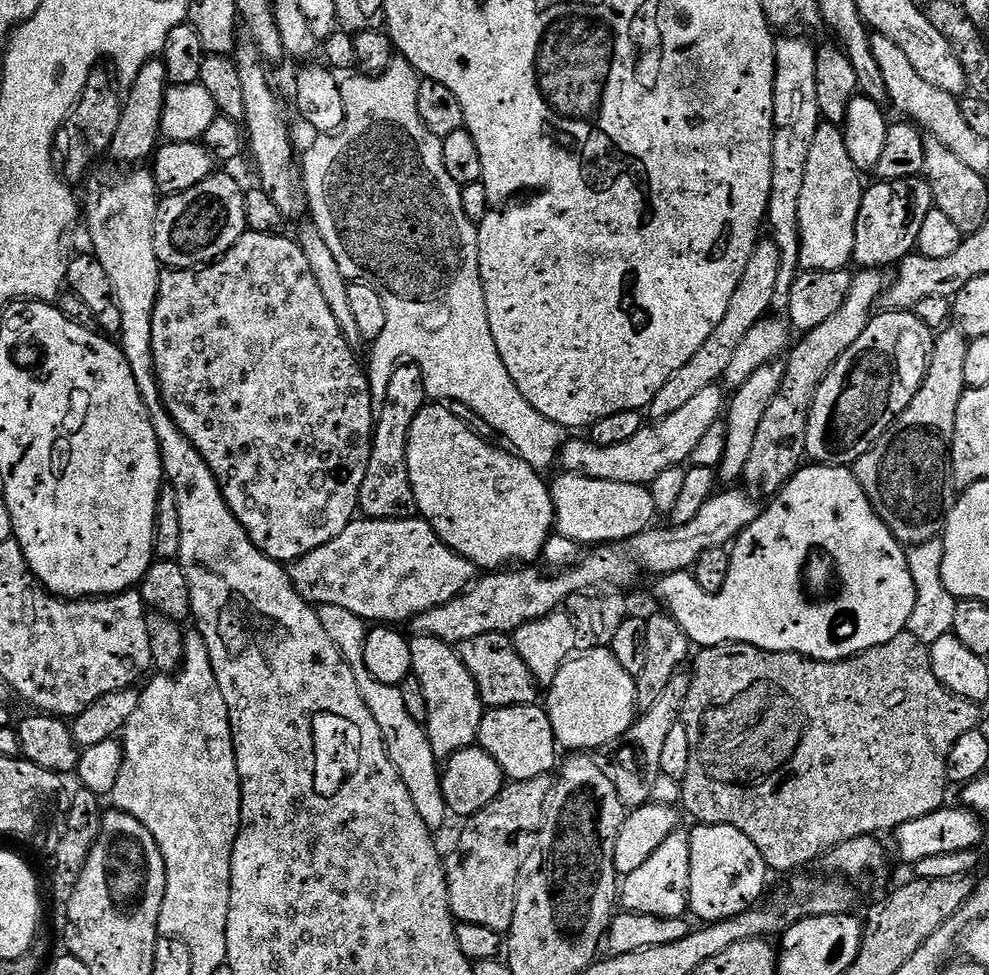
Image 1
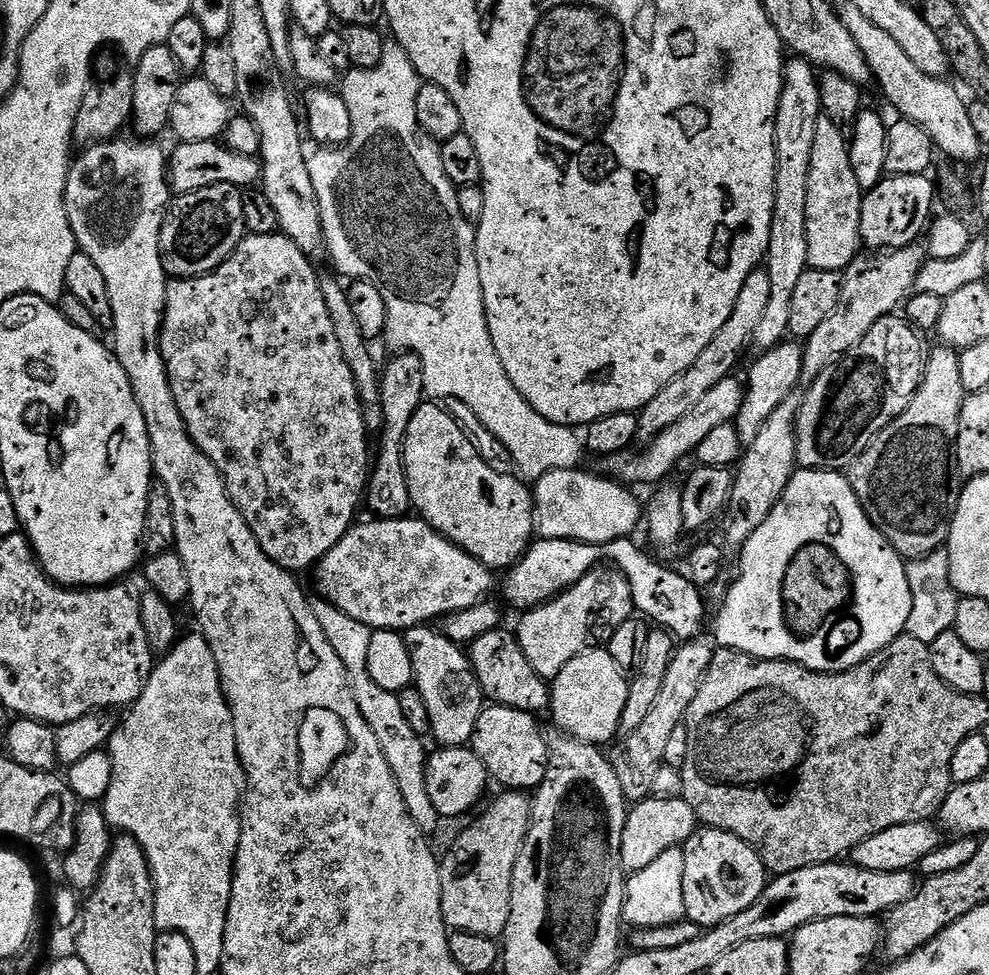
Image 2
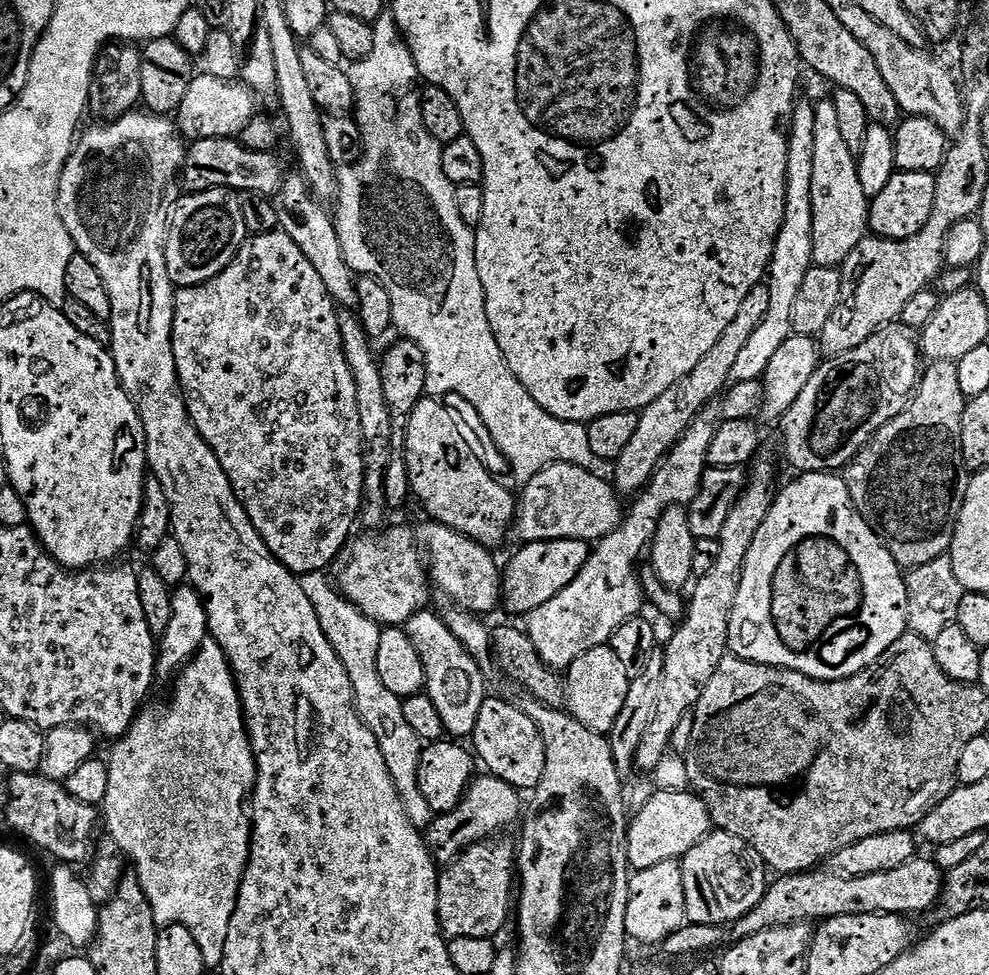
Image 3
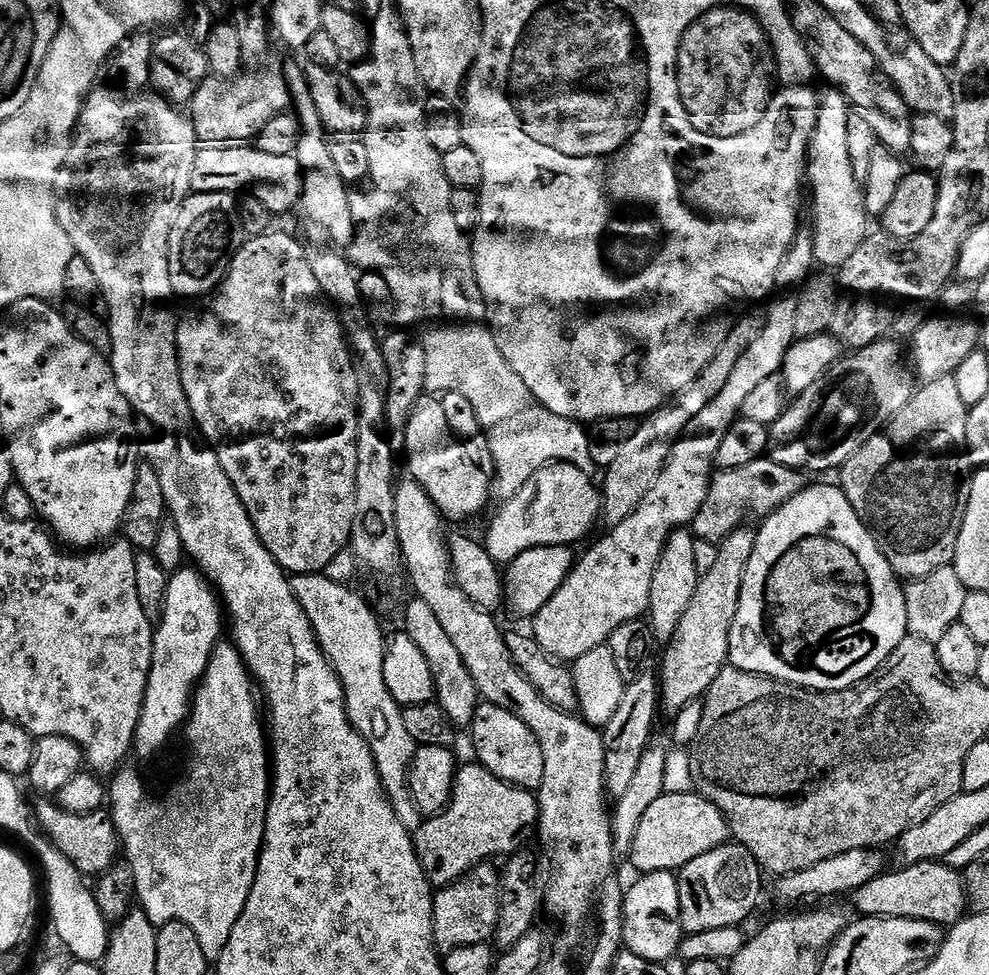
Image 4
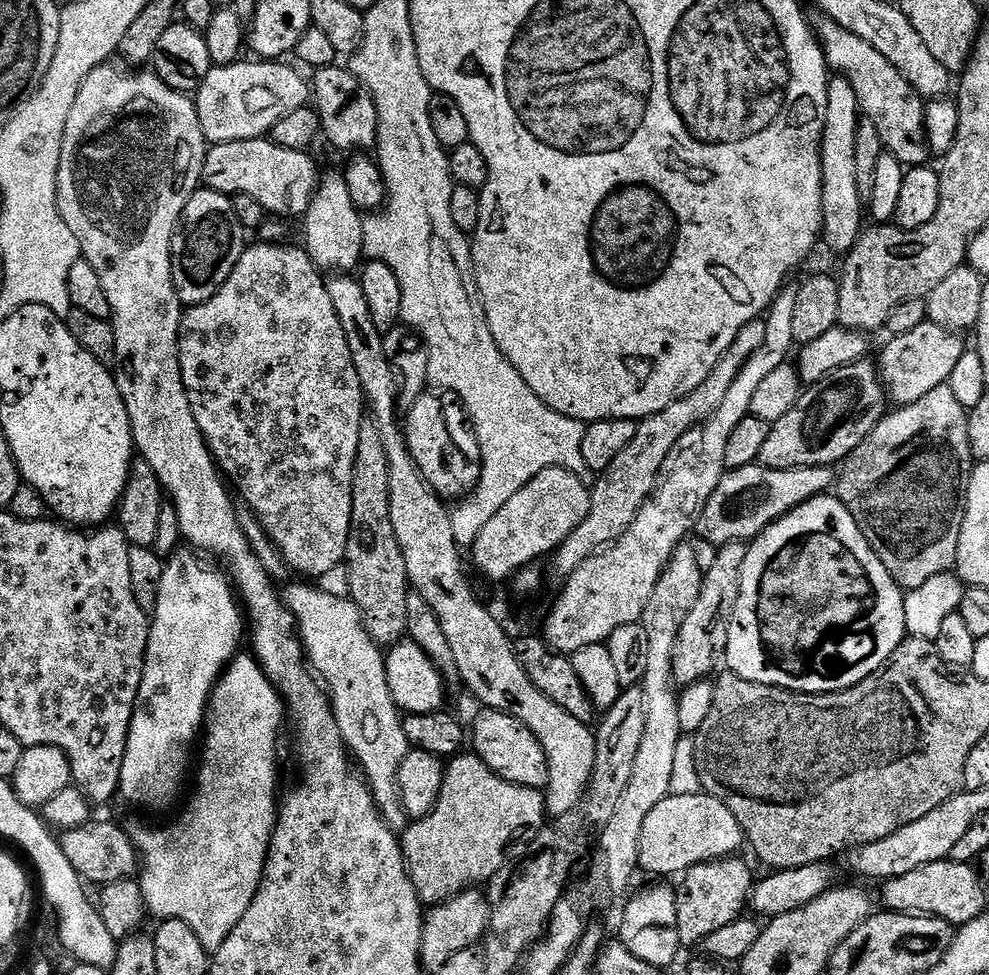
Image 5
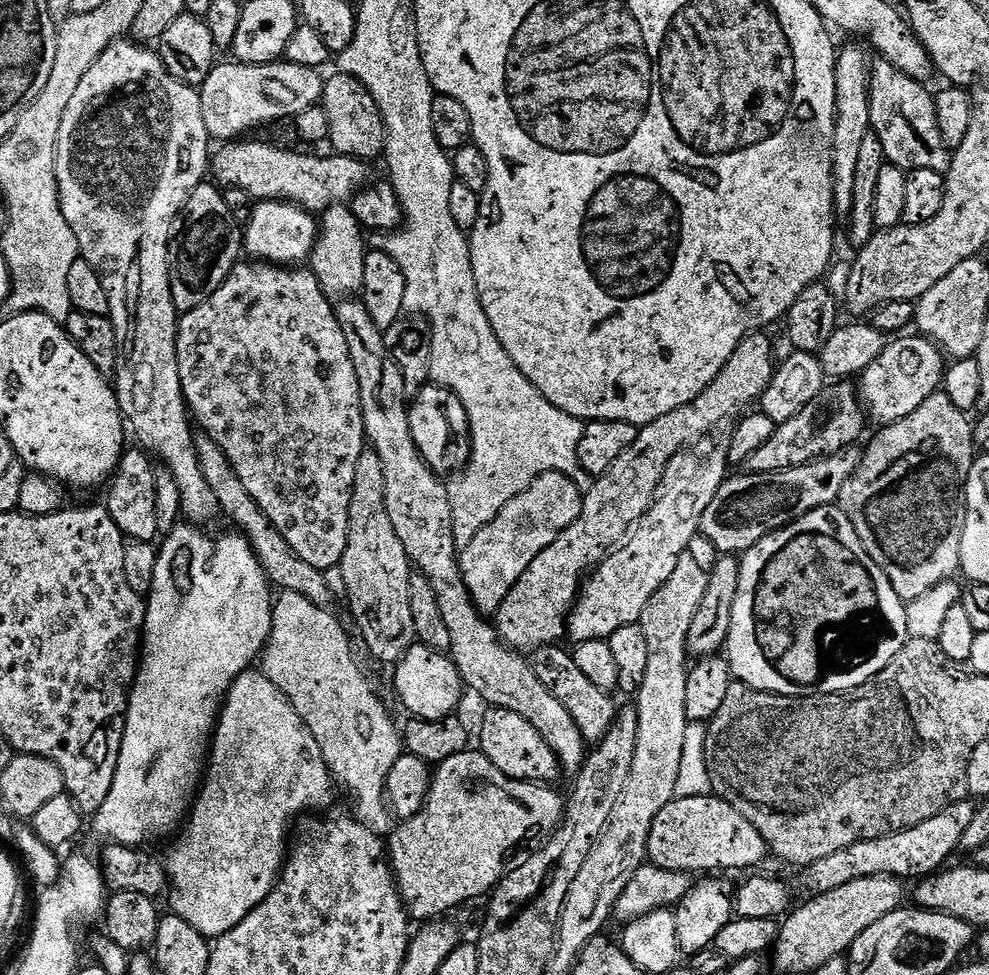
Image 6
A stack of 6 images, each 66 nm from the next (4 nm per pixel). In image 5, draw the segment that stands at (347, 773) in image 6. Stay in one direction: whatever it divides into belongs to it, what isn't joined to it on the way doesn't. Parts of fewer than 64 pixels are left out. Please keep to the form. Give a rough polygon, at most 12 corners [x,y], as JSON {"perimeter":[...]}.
{"perimeter":[[289,583],[303,655],[392,832],[410,745],[347,595]]}

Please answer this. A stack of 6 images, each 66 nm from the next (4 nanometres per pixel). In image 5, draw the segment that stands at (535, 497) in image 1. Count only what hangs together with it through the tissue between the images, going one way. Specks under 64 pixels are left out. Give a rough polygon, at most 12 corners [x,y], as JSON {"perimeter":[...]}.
{"perimeter":[[420,396],[402,420],[422,478],[460,498],[481,462],[459,456],[440,396]]}

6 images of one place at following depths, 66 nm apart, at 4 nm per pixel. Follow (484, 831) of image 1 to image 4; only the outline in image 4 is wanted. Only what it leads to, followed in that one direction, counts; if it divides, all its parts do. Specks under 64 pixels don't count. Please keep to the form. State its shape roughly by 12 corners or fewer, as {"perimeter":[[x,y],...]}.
{"perimeter":[[488,862],[435,893],[447,954],[493,939],[502,876]]}

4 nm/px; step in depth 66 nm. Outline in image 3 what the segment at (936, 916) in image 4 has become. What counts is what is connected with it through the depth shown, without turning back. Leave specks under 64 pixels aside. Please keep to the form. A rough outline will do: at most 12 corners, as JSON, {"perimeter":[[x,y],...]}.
{"perimeter":[[913,858],[862,878],[781,875],[731,925],[762,930],[878,914],[912,918],[940,902],[942,870]]}

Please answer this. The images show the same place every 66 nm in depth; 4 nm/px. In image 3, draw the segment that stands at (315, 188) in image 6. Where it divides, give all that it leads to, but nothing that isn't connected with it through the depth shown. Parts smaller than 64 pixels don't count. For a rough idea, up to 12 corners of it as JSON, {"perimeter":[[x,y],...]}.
{"perimeter":[[236,138],[193,140],[188,192],[230,188],[272,198],[282,183],[271,152]]}

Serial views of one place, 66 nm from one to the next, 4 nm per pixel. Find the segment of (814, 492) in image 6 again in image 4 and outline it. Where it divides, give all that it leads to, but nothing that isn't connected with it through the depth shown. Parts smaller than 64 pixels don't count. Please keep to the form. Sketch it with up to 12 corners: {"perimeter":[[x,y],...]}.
{"perimeter":[[761,458],[717,471],[692,519],[722,541],[751,512],[767,518],[809,484]]}

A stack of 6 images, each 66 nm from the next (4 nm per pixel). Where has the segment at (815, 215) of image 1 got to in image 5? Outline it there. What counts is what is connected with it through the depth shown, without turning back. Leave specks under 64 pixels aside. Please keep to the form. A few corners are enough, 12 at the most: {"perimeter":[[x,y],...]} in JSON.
{"perimeter":[[845,76],[829,79],[822,244],[846,254],[866,220],[854,163],[862,113]]}

